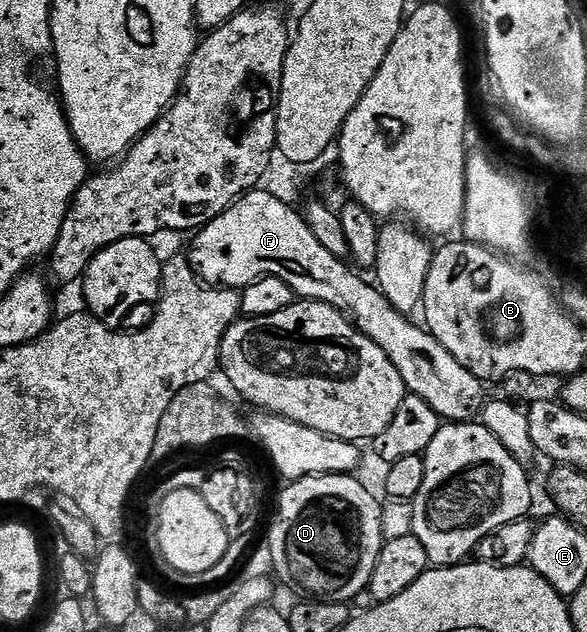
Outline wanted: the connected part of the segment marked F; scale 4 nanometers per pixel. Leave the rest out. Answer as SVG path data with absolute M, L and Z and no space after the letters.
M251 189L193 234L194 242L188 252L191 267L211 287L241 291L262 277L275 277L284 279L299 298L328 303L388 355L392 367L400 371L400 379L404 379L407 390L424 399L439 419L446 423L473 422L482 412L483 382L459 363L429 329L421 324L413 325L407 314L396 311L377 284L370 282L369 285L361 272L332 255L316 239L305 216L296 209L266 190Z

